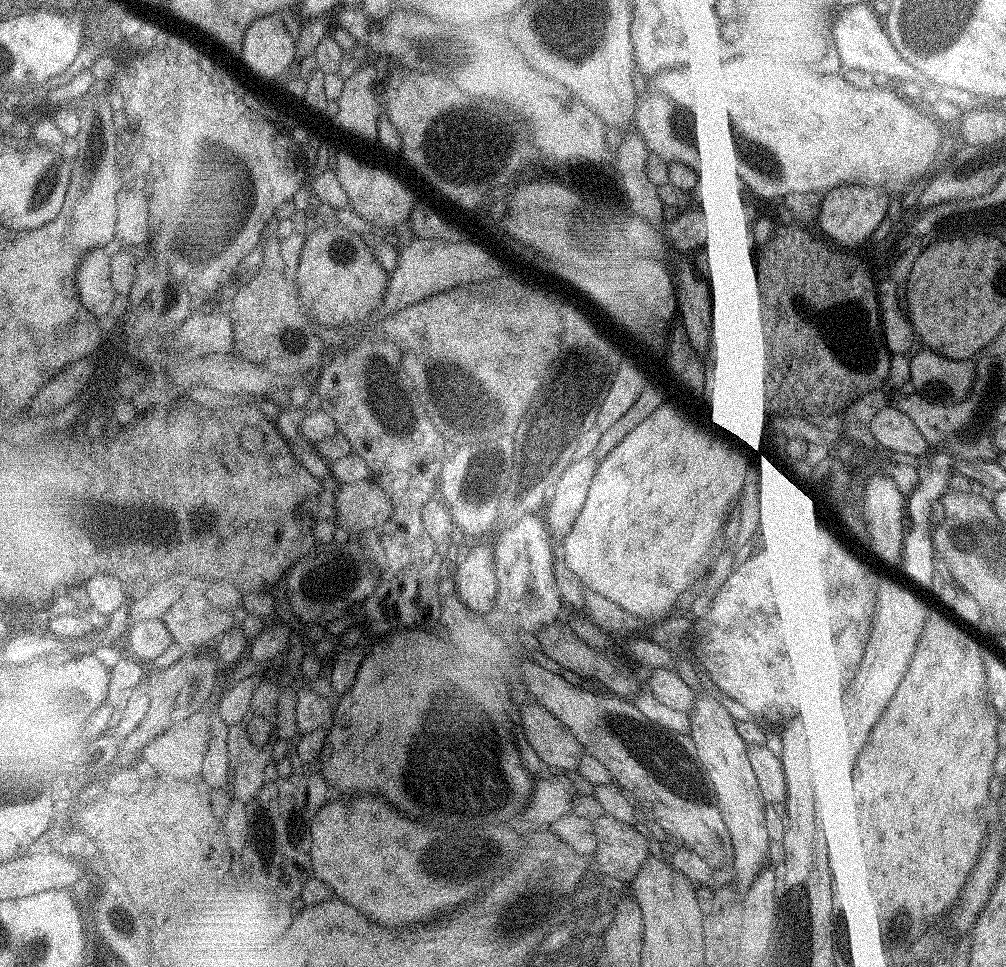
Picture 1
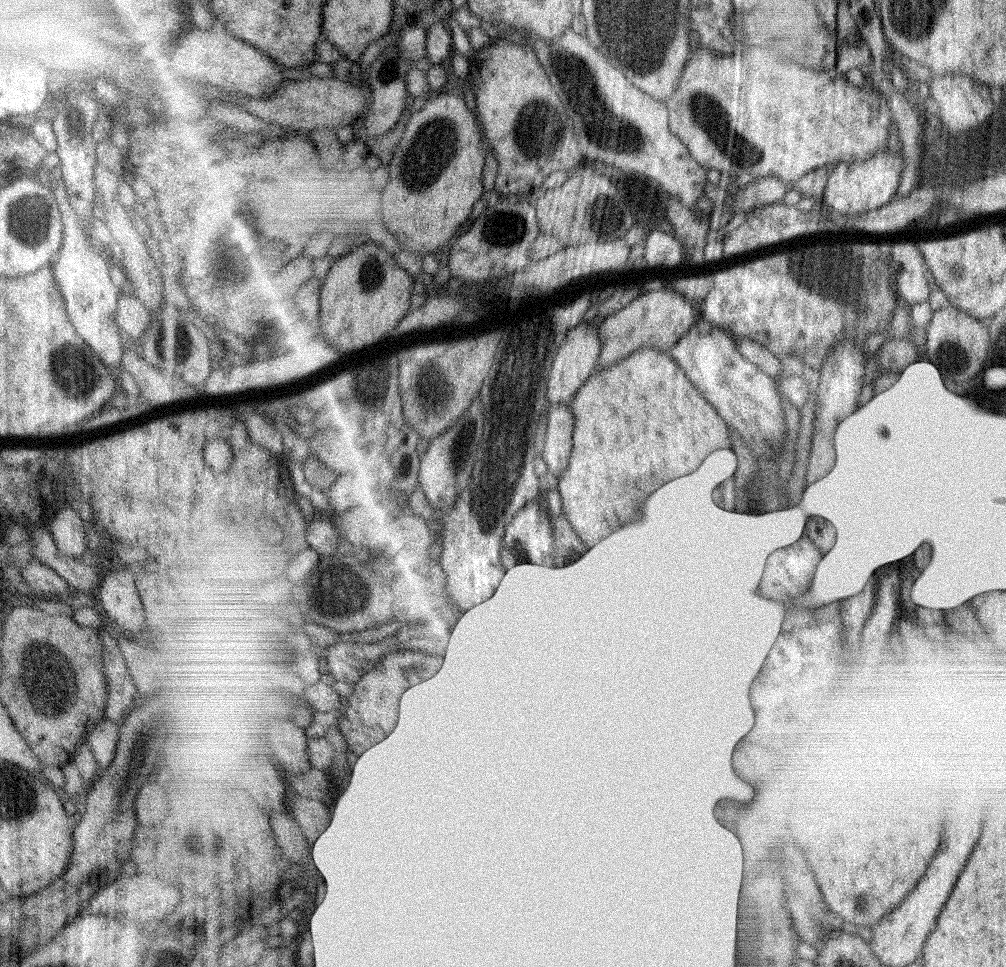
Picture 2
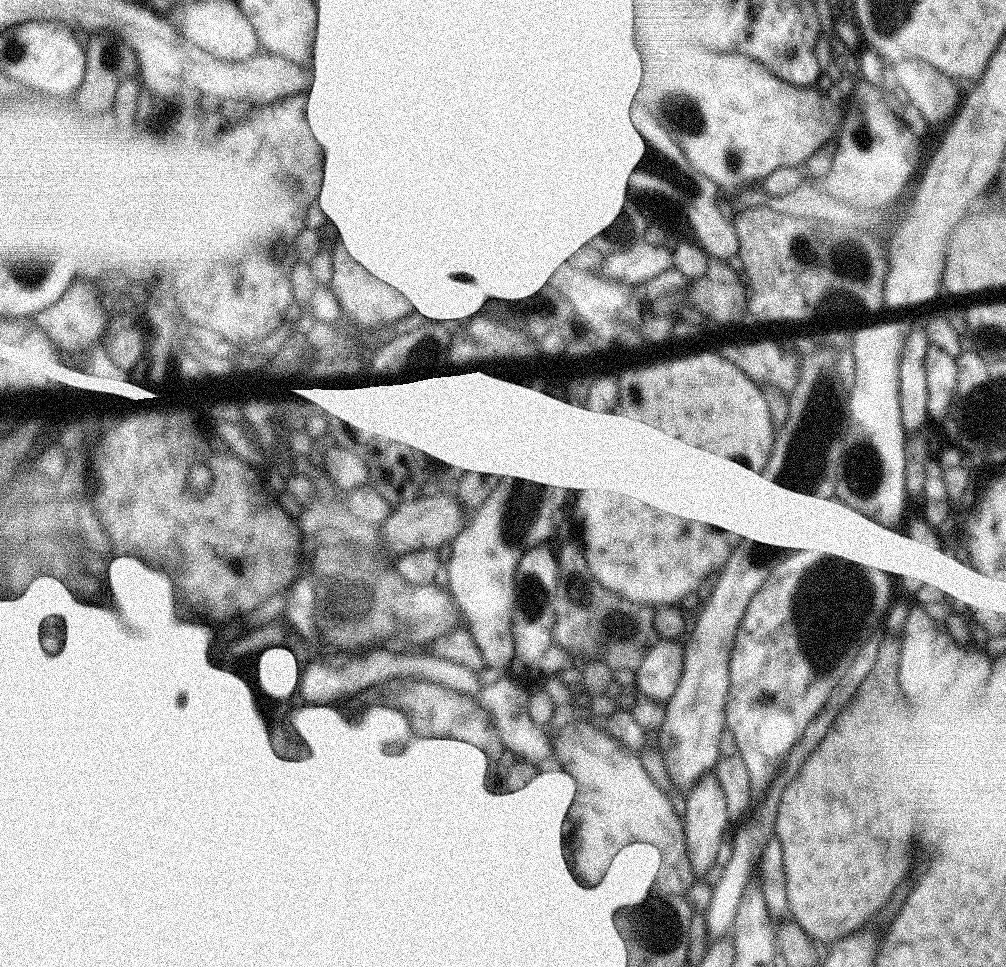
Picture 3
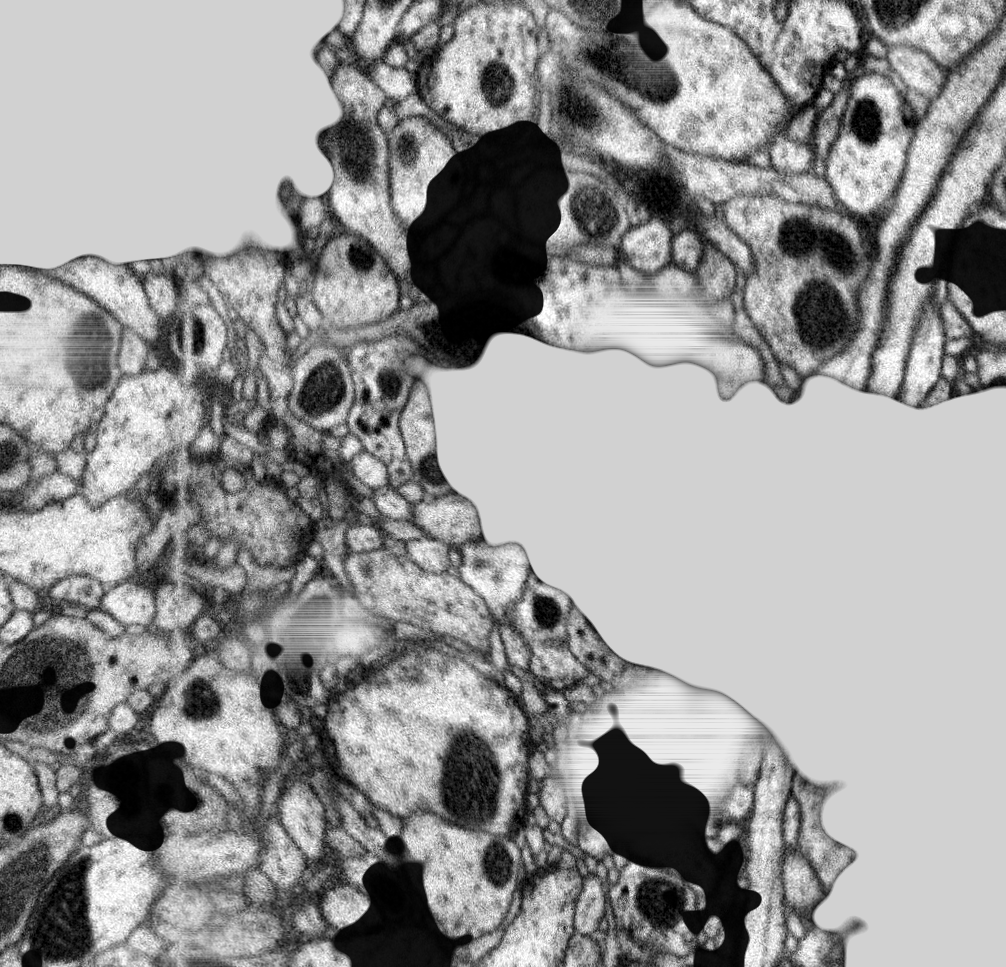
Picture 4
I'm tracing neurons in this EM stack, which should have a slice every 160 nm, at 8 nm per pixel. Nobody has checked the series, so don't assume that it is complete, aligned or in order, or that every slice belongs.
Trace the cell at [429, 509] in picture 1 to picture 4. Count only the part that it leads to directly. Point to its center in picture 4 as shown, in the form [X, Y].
[431, 555]

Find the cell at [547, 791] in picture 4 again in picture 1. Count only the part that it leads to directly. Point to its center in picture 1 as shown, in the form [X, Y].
[551, 735]

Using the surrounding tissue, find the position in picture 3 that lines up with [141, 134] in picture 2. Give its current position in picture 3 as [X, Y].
[158, 104]

